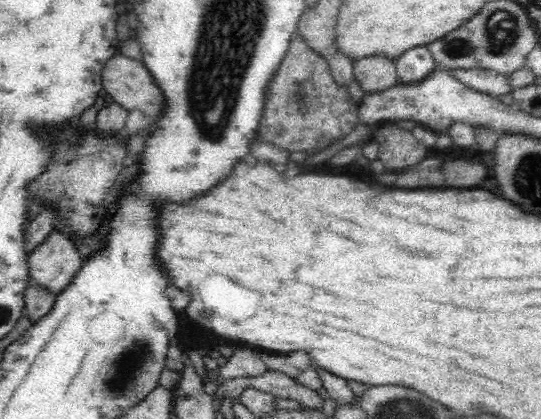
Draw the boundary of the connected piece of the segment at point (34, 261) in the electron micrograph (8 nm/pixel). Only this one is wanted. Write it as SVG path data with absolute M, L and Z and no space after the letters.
M49 236L28 254L26 263L30 282L57 295L76 278L82 260L69 238Z

